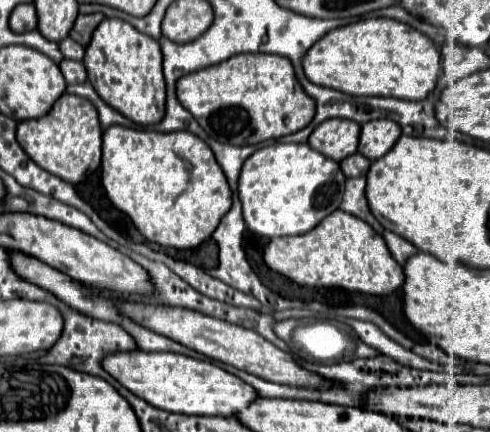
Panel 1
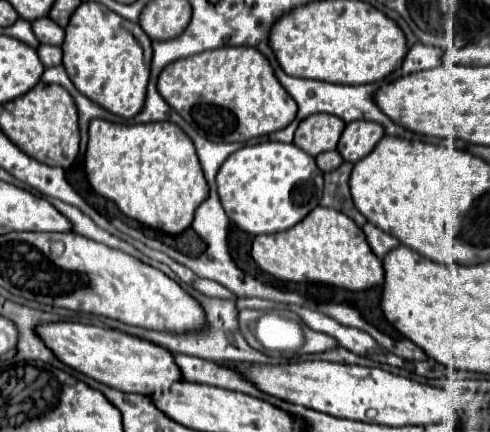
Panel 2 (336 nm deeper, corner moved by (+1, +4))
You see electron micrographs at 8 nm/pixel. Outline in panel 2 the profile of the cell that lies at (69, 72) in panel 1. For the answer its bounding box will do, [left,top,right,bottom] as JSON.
[38,45,62,67]

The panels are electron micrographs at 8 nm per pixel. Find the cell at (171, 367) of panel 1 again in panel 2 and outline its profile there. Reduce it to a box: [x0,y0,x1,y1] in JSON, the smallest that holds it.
[38,321,184,395]

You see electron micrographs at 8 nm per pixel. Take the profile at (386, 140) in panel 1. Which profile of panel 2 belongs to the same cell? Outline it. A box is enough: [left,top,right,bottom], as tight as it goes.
[338,121,384,163]

